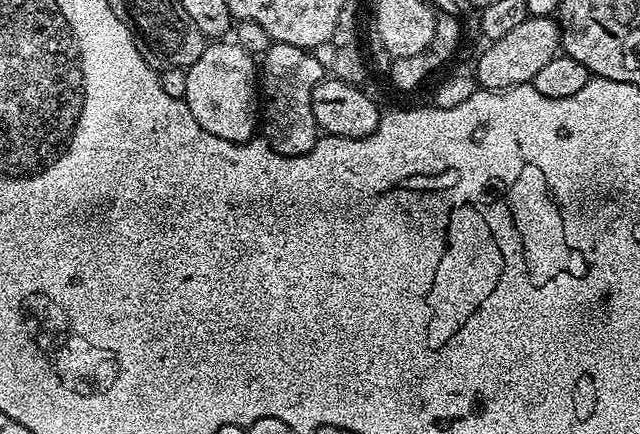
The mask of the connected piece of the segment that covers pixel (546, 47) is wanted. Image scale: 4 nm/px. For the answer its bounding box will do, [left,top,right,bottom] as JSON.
[475,16,561,90]

